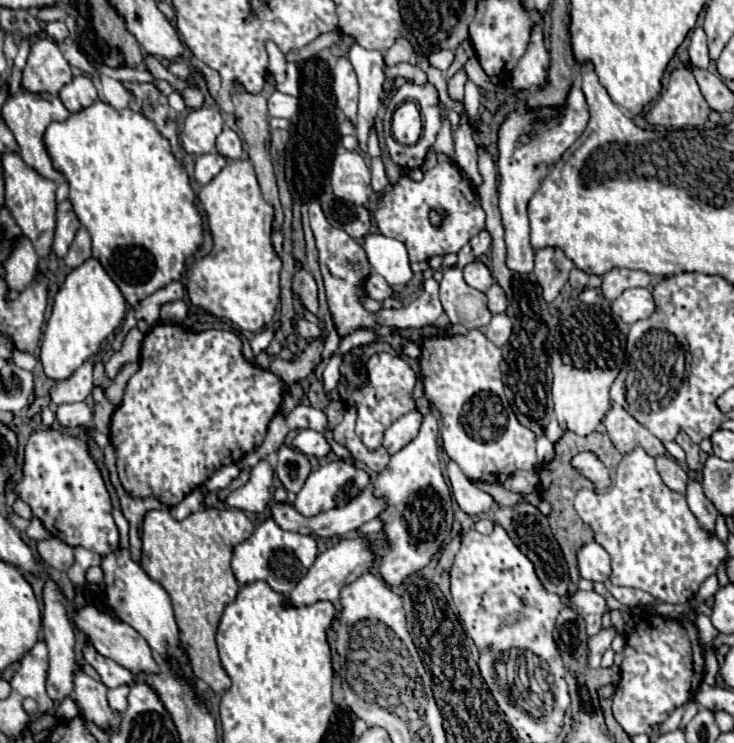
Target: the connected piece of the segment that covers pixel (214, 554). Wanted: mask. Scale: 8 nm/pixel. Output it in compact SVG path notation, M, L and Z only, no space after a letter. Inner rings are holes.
M203 507L202 511L176 521L168 511L148 511L142 525L142 569L158 581L172 599L180 641L192 661L194 675L206 681L216 693L230 687L230 677L220 665L216 649L216 627L226 603L238 595L238 581L230 569L232 549L250 537L252 521L240 509Z

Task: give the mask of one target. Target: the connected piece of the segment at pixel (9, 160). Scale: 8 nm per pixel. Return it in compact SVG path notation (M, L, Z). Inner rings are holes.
M18 153L2 155L4 181L6 181L6 203L18 221L22 233L32 241L36 253L40 257L48 257L52 251L54 229L56 229L56 183L40 177L34 169L30 169Z

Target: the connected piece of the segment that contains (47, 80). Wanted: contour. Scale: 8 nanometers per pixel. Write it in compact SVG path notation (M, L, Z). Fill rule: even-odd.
M38 39L30 49L28 63L24 67L22 87L30 93L46 91L58 95L60 89L70 81L72 71L58 45L52 39Z

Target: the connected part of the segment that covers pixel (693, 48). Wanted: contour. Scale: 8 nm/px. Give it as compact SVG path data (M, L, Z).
M696 25L690 37L690 47L688 47L690 59L696 67L706 69L710 65L710 57L708 57L708 47L706 47L706 33L702 29L702 25Z

